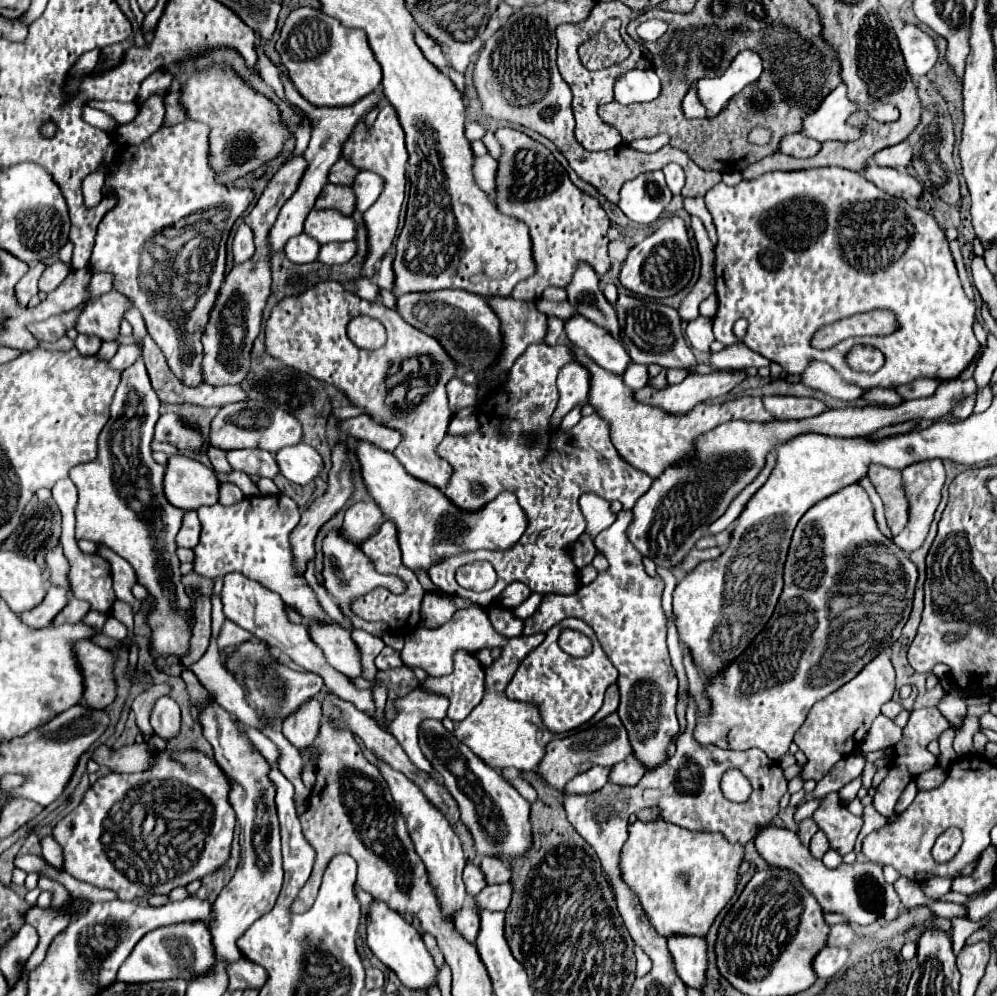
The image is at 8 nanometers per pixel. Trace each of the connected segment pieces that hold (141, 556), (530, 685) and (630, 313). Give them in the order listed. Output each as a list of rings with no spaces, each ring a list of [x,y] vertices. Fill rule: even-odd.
[[[139,359],[123,371],[111,405],[111,417],[99,435],[99,457],[73,467],[69,477],[79,491],[75,505],[77,539],[105,543],[131,563],[137,573],[137,583],[147,589],[149,597],[153,597],[153,605],[145,617],[153,633],[149,641],[149,655],[153,659],[175,655],[181,661],[189,653],[193,607],[193,599],[181,583],[181,561],[175,555],[175,535],[185,511],[173,507],[163,495],[165,467],[153,459],[151,451],[157,419],[159,397],[151,387],[143,361]]]
[[[566,618],[546,632],[545,641],[533,649],[519,665],[515,677],[507,685],[507,695],[515,701],[531,701],[541,709],[543,723],[555,733],[571,731],[587,723],[603,703],[605,689],[617,681],[617,669],[601,649],[595,631],[583,620]],[[562,629],[573,629],[585,633],[593,643],[593,653],[587,657],[571,657],[559,647],[558,639]]]
[[[619,295],[615,311],[621,327],[621,335],[619,335],[621,343],[627,349],[633,363],[645,363],[645,365],[657,363],[665,369],[677,367],[677,369],[687,369],[689,373],[695,373],[693,369],[697,367],[697,359],[687,345],[687,337],[683,333],[683,323],[679,319],[677,309],[661,305],[653,299]]]

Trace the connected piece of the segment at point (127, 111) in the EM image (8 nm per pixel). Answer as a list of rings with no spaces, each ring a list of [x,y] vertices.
[[[95,101],[95,103],[87,103],[89,107],[95,107],[99,111],[105,111],[109,117],[113,117],[119,125],[123,123],[129,123],[135,119],[139,107],[137,103],[101,103],[101,101]]]

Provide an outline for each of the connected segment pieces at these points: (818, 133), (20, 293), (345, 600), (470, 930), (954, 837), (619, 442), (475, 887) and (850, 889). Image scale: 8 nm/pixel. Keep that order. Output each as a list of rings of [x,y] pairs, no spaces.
[[[839,85],[835,91],[831,91],[831,95],[827,95],[817,111],[803,119],[803,133],[819,143],[829,139],[855,141],[859,137],[859,129],[849,127],[845,121],[857,109],[859,105],[847,99],[847,87]]]
[[[33,263],[33,265],[29,267],[27,275],[17,283],[15,291],[17,291],[17,301],[19,301],[19,305],[27,305],[29,299],[39,291],[39,289],[37,289],[37,281],[39,281],[43,269],[45,269],[43,263]]]
[[[331,531],[331,533],[325,537],[325,541],[323,541],[323,553],[325,553],[325,569],[323,569],[325,589],[335,597],[335,601],[337,601],[339,607],[341,607],[341,611],[353,621],[353,627],[355,627],[355,629],[365,629],[365,631],[373,635],[382,636],[388,630],[387,625],[382,622],[361,621],[359,617],[355,617],[355,615],[351,613],[351,609],[349,609],[351,599],[361,597],[361,595],[365,595],[367,591],[371,591],[371,589],[375,589],[375,587],[379,587],[379,585],[383,585],[383,583],[385,583],[387,589],[391,589],[392,593],[402,594],[405,591],[403,579],[399,579],[399,577],[395,577],[395,575],[381,575],[381,573],[377,573],[375,567],[373,567],[373,563],[363,555],[363,551],[361,551],[357,545],[353,545],[351,541],[347,541],[347,539],[345,539],[341,533],[337,533],[337,531]]]
[[[465,903],[457,915],[455,915],[455,929],[467,939],[467,941],[475,941],[475,935],[479,933],[479,913],[475,911],[475,907],[471,903]]]
[[[951,827],[936,840],[932,849],[934,859],[940,863],[952,859],[962,844],[962,834],[958,828]]]
[[[571,347],[573,353],[575,353],[575,361],[577,363],[583,363],[591,375],[591,389],[589,389],[589,399],[587,403],[595,409],[595,413],[601,417],[601,419],[607,419],[609,423],[609,431],[611,431],[611,441],[615,445],[615,449],[621,453],[621,457],[625,461],[629,461],[633,467],[645,471],[649,477],[659,477],[667,465],[671,463],[677,463],[685,457],[689,457],[689,453],[693,453],[693,439],[701,433],[707,433],[711,431],[711,427],[717,427],[725,421],[731,421],[731,419],[745,419],[745,421],[773,421],[773,415],[769,415],[769,411],[765,411],[763,407],[763,401],[761,397],[739,397],[739,399],[731,399],[727,403],[721,403],[721,405],[715,405],[715,403],[701,403],[699,407],[695,407],[691,413],[687,415],[669,415],[665,411],[659,411],[657,407],[651,407],[651,405],[645,405],[645,403],[639,403],[633,399],[633,389],[629,389],[625,383],[623,383],[623,377],[615,375],[615,373],[609,373],[609,371],[603,371],[599,365],[595,365],[591,359],[587,359],[587,355],[583,355],[581,351],[575,351],[575,347]]]
[[[469,863],[467,867],[465,867],[465,871],[463,871],[463,881],[465,881],[465,887],[467,887],[467,893],[469,895],[477,895],[485,885],[487,885],[487,881],[485,881],[485,875],[483,875],[483,871],[479,871],[479,865],[475,863]]]
[[[773,825],[759,827],[755,835],[755,847],[769,865],[795,871],[825,913],[841,913],[849,919],[849,923],[857,923],[857,925],[871,925],[875,921],[893,921],[897,917],[899,897],[893,885],[885,883],[883,869],[875,863],[855,861],[851,865],[843,863],[837,869],[827,869],[821,863],[821,859],[815,859],[809,853],[809,849],[799,841],[797,833]]]

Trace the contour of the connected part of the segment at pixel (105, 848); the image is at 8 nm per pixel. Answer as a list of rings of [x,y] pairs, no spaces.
[[[187,751],[187,755],[193,755],[191,763],[181,761],[177,757],[171,757],[169,753],[161,753],[157,765],[151,771],[129,773],[129,775],[109,773],[109,775],[101,777],[93,787],[89,787],[89,791],[85,793],[79,807],[75,811],[71,811],[65,819],[61,819],[53,829],[53,837],[63,847],[63,853],[65,853],[65,871],[71,877],[75,877],[79,881],[85,881],[89,885],[95,885],[95,887],[101,887],[101,889],[113,889],[119,895],[119,899],[123,899],[123,901],[143,901],[143,899],[147,899],[149,895],[155,895],[155,893],[167,895],[171,889],[185,887],[187,883],[191,883],[195,879],[201,879],[203,875],[209,875],[215,869],[219,869],[229,859],[233,827],[237,823],[235,811],[229,805],[229,781],[227,781],[227,775],[223,775],[221,767],[213,759],[205,757],[203,753],[195,753],[195,751]]]

